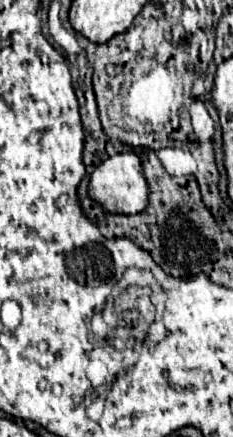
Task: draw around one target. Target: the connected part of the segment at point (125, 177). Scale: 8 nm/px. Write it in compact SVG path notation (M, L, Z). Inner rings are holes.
M119 152L103 160L97 170L91 174L89 194L111 214L139 214L149 204L149 186L143 176L143 166L137 154Z

